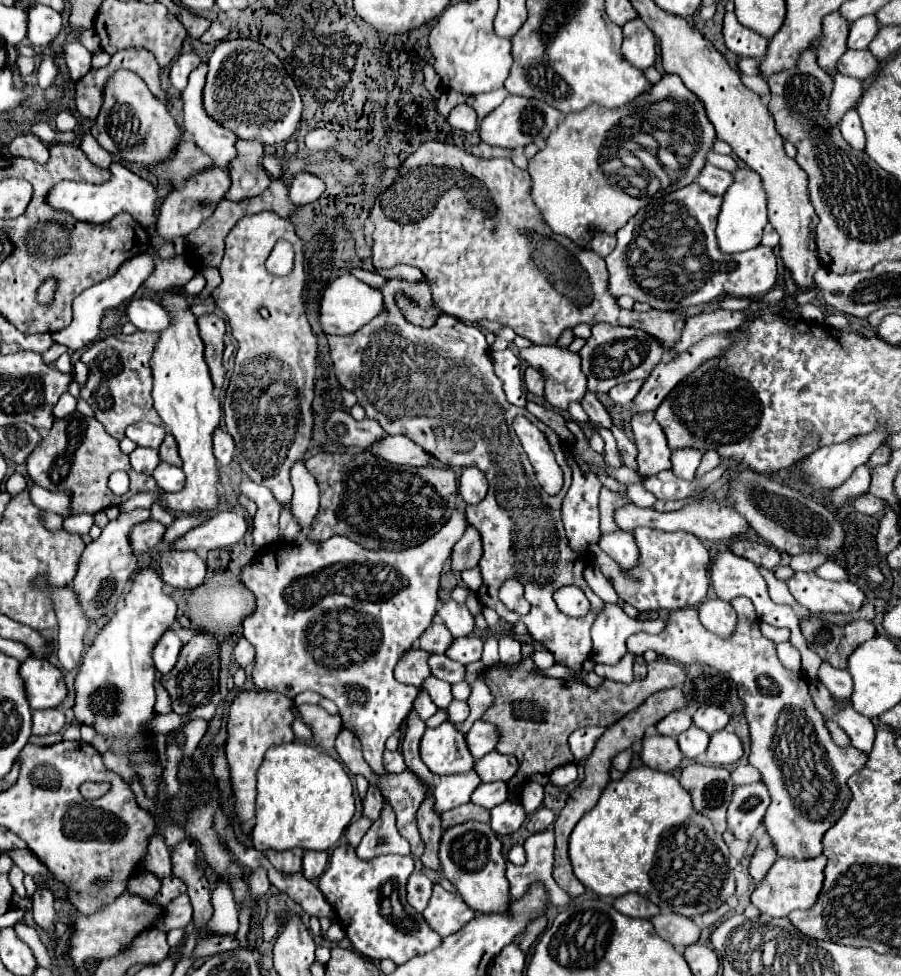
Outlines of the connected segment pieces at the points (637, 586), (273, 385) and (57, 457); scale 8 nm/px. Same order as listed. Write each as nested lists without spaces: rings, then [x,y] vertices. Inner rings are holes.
[[[635,529],[635,543],[639,549],[639,563],[631,569],[623,569],[617,565],[611,557],[603,555],[597,545],[589,549],[591,561],[599,565],[605,579],[609,579],[617,591],[617,595],[633,605],[639,613],[643,611],[677,611],[685,607],[699,605],[709,589],[709,551],[703,547],[703,543],[685,531],[657,531],[657,529]]]
[[[261,211],[257,215],[243,217],[225,237],[225,257],[219,265],[221,271],[221,285],[213,291],[213,301],[217,307],[223,309],[223,313],[229,317],[229,325],[233,331],[233,337],[237,339],[237,357],[235,357],[235,369],[229,379],[227,395],[225,395],[225,425],[231,437],[235,439],[241,467],[251,477],[251,481],[265,485],[271,489],[273,497],[279,501],[281,509],[285,509],[291,503],[293,487],[289,481],[289,471],[295,465],[295,461],[305,457],[305,451],[311,443],[311,431],[313,431],[313,381],[315,381],[315,365],[317,365],[317,339],[311,333],[311,325],[305,317],[305,307],[301,299],[301,291],[305,285],[305,271],[303,271],[303,245],[299,237],[293,231],[293,223],[289,219],[281,219],[273,211]],[[277,241],[289,241],[293,243],[295,251],[295,263],[293,271],[285,277],[277,277],[267,271],[265,261],[269,253],[273,251]],[[261,307],[269,311],[269,317],[261,317]]]
[[[77,411],[65,417],[63,421],[53,423],[51,431],[41,441],[39,449],[35,449],[35,453],[31,453],[31,457],[27,459],[27,473],[35,485],[47,491],[69,491],[71,493],[71,507],[69,507],[71,515],[79,515],[79,513],[95,515],[111,505],[125,503],[131,495],[137,495],[137,493],[163,493],[151,475],[141,475],[131,469],[129,457],[121,453],[119,449],[119,441],[107,435],[105,427],[97,419],[83,417]],[[113,471],[127,471],[131,479],[131,487],[123,497],[117,497],[107,487],[109,475]]]

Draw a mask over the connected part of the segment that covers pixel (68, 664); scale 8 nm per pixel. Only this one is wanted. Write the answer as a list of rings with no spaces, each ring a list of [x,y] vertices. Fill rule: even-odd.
[[[69,587],[53,589],[51,599],[53,599],[57,621],[59,621],[57,655],[65,671],[75,671],[81,663],[83,635],[89,625]]]

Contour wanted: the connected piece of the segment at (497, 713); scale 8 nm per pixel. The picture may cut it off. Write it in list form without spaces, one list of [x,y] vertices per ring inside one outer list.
[[[531,643],[521,645],[521,659],[515,665],[497,663],[485,671],[485,683],[491,689],[493,705],[483,713],[481,721],[487,721],[497,727],[499,743],[495,751],[515,755],[519,761],[519,771],[513,779],[507,781],[509,801],[519,801],[521,787],[529,781],[531,775],[543,773],[549,775],[553,769],[573,763],[573,753],[569,751],[567,737],[579,727],[587,725],[613,725],[629,711],[637,709],[651,693],[659,689],[677,687],[683,683],[685,669],[673,661],[657,659],[649,663],[649,675],[643,681],[635,681],[631,685],[615,683],[605,679],[597,689],[589,687],[577,679],[555,679],[541,675],[537,665],[533,663],[535,647]]]

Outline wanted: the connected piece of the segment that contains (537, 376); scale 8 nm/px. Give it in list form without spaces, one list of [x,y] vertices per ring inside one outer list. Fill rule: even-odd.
[[[527,367],[525,369],[525,375],[523,375],[523,381],[525,381],[525,389],[535,395],[535,397],[543,397],[543,385],[545,385],[545,377],[541,375],[539,369],[535,367]]]

